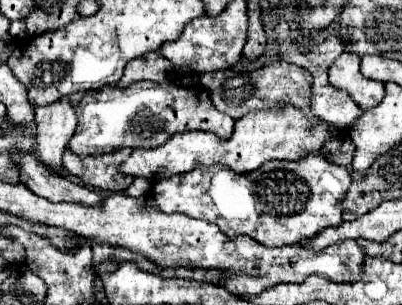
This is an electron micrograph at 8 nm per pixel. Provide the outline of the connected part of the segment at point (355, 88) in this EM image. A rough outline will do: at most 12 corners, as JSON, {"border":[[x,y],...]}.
{"border":[[342,52],[328,70],[330,84],[362,108],[378,106],[382,82],[360,72],[360,56]]}

